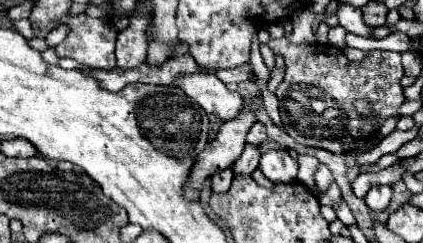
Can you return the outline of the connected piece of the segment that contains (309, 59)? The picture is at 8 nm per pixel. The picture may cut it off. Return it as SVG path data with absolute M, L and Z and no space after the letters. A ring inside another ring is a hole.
M287 38L269 40L267 46L285 58L285 78L277 88L281 104L281 120L287 134L303 144L329 152L343 152L345 144L359 140L361 132L373 134L375 126L381 126L387 118L397 116L403 104L403 88L399 84L403 76L401 54L371 50L363 62L349 62L343 52L331 44L291 44ZM367 100L377 112L377 118L365 120L357 114L353 102Z

